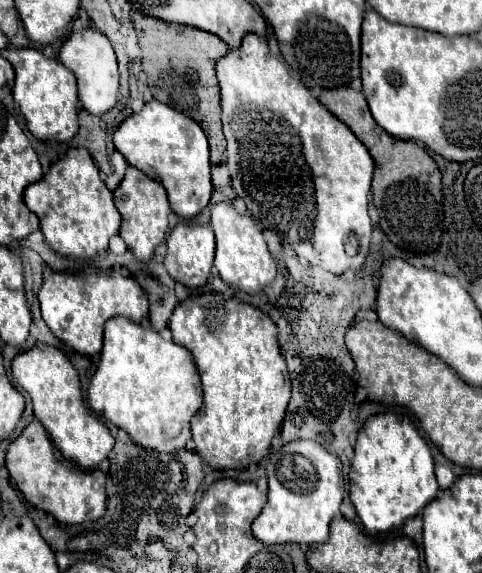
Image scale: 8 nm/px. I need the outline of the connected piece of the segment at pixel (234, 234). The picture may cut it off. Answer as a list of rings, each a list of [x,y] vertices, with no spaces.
[[[214,204],[212,206],[212,230],[216,234],[216,260],[214,266],[220,272],[220,278],[232,286],[236,292],[258,294],[270,286],[276,278],[276,262],[272,260],[264,234],[258,230],[256,222],[250,216],[240,216],[232,204]]]

